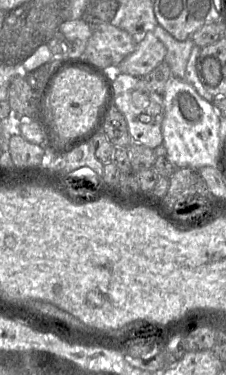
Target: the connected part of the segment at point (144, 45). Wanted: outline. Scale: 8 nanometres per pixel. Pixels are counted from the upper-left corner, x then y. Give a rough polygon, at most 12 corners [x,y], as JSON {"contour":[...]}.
{"contour":[[153,33],[113,72],[144,77],[164,62],[166,48]]}

